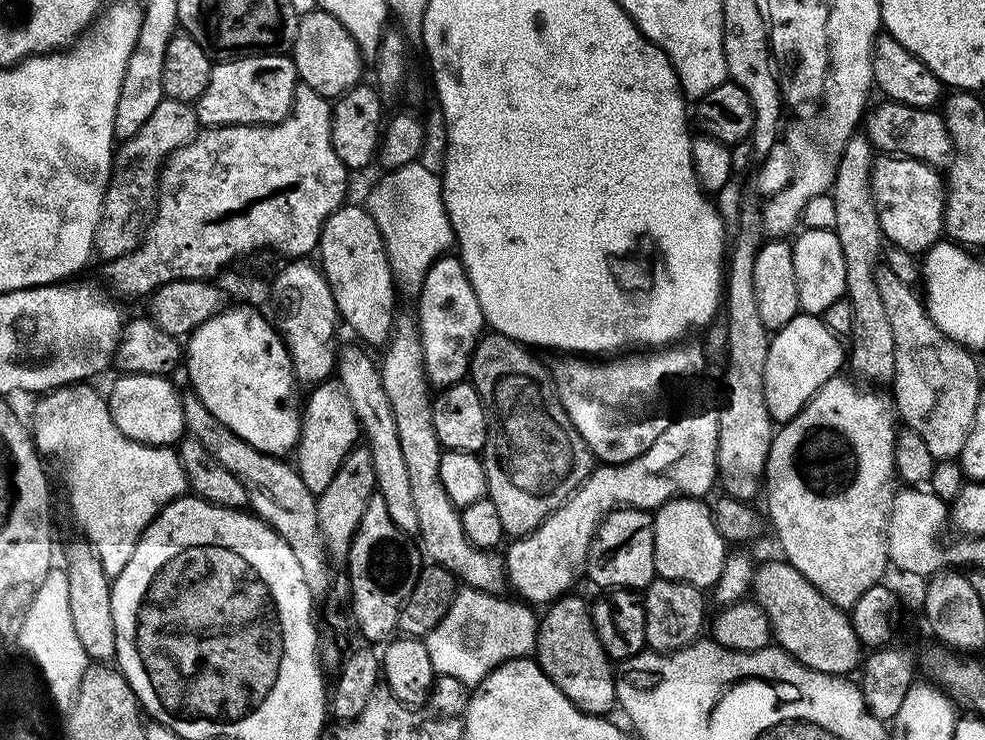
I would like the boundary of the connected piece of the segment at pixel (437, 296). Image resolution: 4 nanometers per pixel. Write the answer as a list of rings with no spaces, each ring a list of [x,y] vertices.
[[[445,254],[433,262],[420,286],[418,299],[420,306],[416,316],[424,351],[424,369],[429,385],[433,389],[443,390],[461,383],[469,375],[472,356],[486,332],[482,306],[478,306],[478,294],[474,294],[474,286],[459,255]]]

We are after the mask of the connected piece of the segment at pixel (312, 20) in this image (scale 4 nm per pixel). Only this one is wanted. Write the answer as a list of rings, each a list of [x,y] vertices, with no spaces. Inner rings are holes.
[[[320,9],[303,13],[295,23],[290,46],[299,81],[324,99],[344,95],[361,81],[364,57],[349,31],[332,14]],[[292,48],[292,49],[291,49]]]

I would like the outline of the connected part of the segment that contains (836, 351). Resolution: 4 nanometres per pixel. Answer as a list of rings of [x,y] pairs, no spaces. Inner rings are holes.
[[[816,314],[795,316],[785,328],[779,329],[768,341],[764,367],[764,397],[773,421],[787,422],[804,409],[805,404],[831,376],[846,364],[846,348],[841,337],[832,332]]]

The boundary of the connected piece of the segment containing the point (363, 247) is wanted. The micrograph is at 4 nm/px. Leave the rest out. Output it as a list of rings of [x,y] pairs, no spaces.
[[[341,205],[323,224],[319,256],[321,271],[331,287],[336,311],[343,323],[345,320],[365,345],[383,347],[395,327],[396,284],[384,240],[371,213],[361,205]]]

